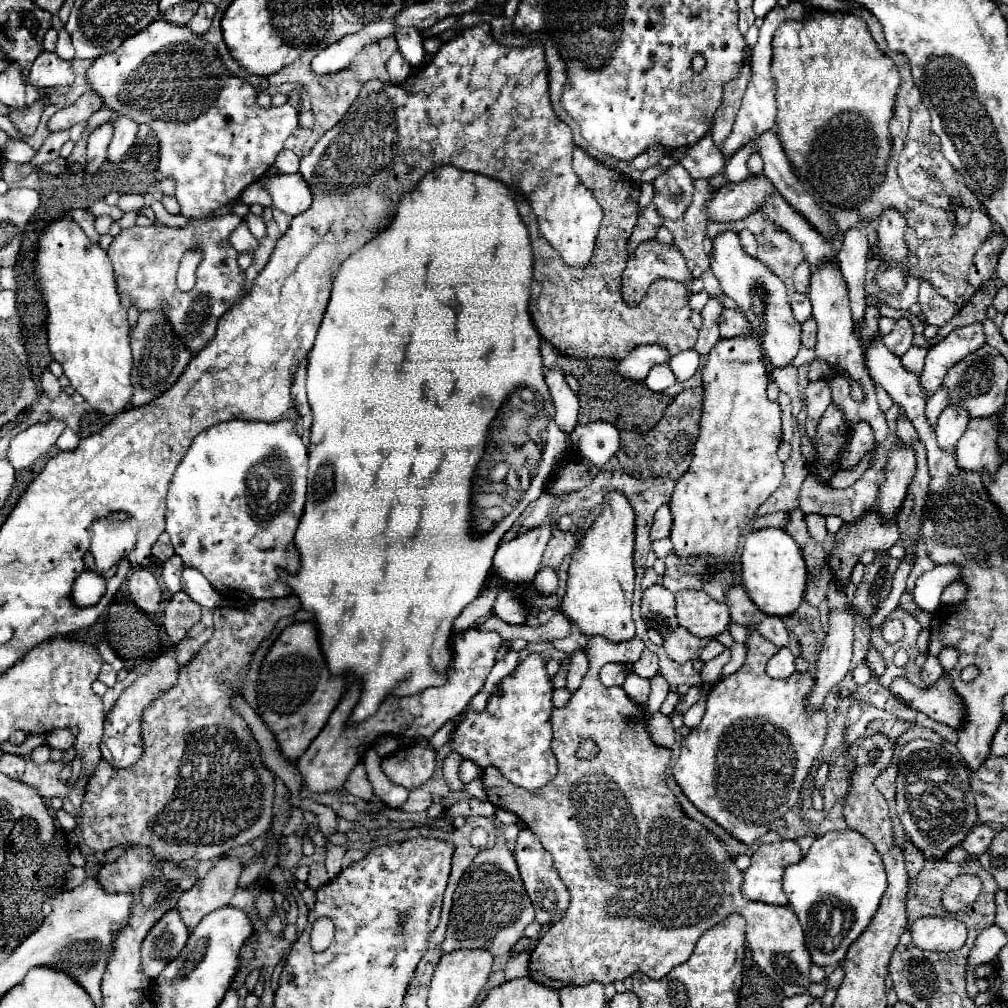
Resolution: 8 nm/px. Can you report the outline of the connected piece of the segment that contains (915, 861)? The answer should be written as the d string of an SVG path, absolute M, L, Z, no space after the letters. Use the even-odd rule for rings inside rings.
M909 841L907 843L907 847L905 847L905 865L907 865L907 873L909 873L909 877L913 879L913 877L917 877L919 875L919 871L921 871L921 867L923 867L923 863L925 863L925 857L921 857L921 851Z

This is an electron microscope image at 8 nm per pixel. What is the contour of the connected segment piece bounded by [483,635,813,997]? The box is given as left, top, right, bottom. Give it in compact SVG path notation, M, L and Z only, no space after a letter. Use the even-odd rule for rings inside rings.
M591 637L587 647L585 647L585 653L589 657L589 673L585 675L581 687L573 693L571 701L567 707L563 709L553 709L553 717L551 717L551 725L553 725L553 753L559 761L559 771L557 771L557 777L545 785L543 789L539 791L527 791L527 789L521 789L521 787L515 787L513 783L505 781L505 777L501 777L501 773L497 773L497 769L485 769L483 771L483 785L485 785L485 793L487 793L487 799L497 807L497 809L505 809L505 811L513 811L519 819L525 821L525 825L537 833L537 837L541 839L541 843L545 845L545 849L553 855L553 861L555 861L555 869L561 877L561 881L565 883L567 891L569 891L569 907L565 911L565 917L553 925L551 929L547 929L547 933L539 939L537 947L531 951L531 965L529 965L529 977L545 987L553 987L553 989L561 989L561 987L567 987L567 985L585 985L585 983L591 983L591 981L597 981L597 983L613 983L617 979L625 979L629 975L633 975L633 971L643 971L647 973L647 977L651 979L663 979L673 967L685 963L693 949L695 949L695 943L699 941L699 937L709 931L711 927L715 927L719 921L723 921L729 913L739 913L745 917L747 921L747 943L749 943L749 949L753 953L753 959L755 963L769 975L773 977L773 981L777 981L785 993L785 997L793 997L793 995L805 995L809 985L811 985L811 979L809 979L809 967L813 965L811 961L811 955L805 947L805 939L803 939L803 929L797 921L797 915L793 913L793 909L789 907L779 907L779 905L757 905L755 901L745 901L741 897L741 883L743 883L743 873L737 869L737 865L733 863L733 859L729 859L727 851L725 851L725 845L721 841L717 841L703 825L695 823L693 819L689 819L683 811L681 811L681 805L679 801L675 799L675 795L671 793L671 789L667 787L665 783L665 771L671 763L671 749L663 749L663 747L657 747L653 745L653 741L649 739L649 733L647 733L647 723L645 723L645 711L633 703L627 693L623 691L623 687L605 687L601 681L599 681L599 669L605 665L605 663L615 663L617 659L621 659L621 663L635 663L641 653L643 653L643 641L639 637L631 639L631 641L625 641L625 643L611 643L607 641L605 637ZM583 739L593 739L597 741L601 753L599 757L591 759L591 761L581 761L575 757L577 749L579 749L579 743Z

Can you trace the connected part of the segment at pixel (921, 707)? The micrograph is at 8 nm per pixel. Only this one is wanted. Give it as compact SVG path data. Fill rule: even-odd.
M947 673L937 681L937 685L925 689L919 689L905 677L899 677L891 685L891 695L943 725L949 725L953 729L961 729L965 725L967 713L963 699L955 693Z

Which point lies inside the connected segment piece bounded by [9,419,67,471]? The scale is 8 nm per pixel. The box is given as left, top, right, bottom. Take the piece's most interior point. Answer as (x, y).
(27, 446)

